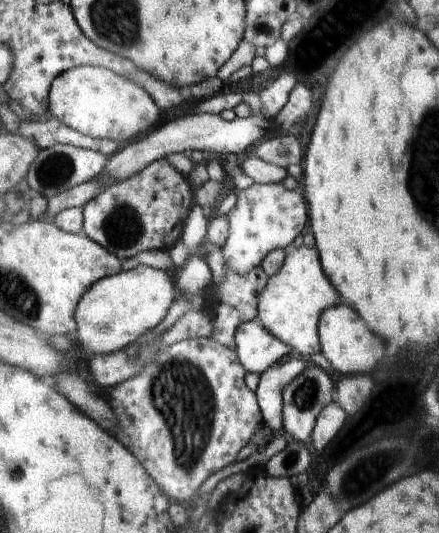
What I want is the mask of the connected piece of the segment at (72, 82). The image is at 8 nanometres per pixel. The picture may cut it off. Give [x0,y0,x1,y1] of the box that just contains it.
[48,65,160,147]

